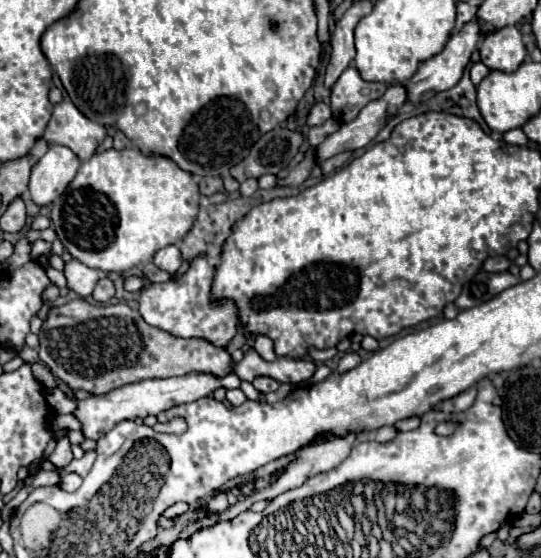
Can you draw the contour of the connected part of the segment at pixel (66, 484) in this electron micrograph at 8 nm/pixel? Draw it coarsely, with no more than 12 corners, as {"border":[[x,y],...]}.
{"border":[[75,473],[61,477],[61,489],[77,491],[83,479]]}

